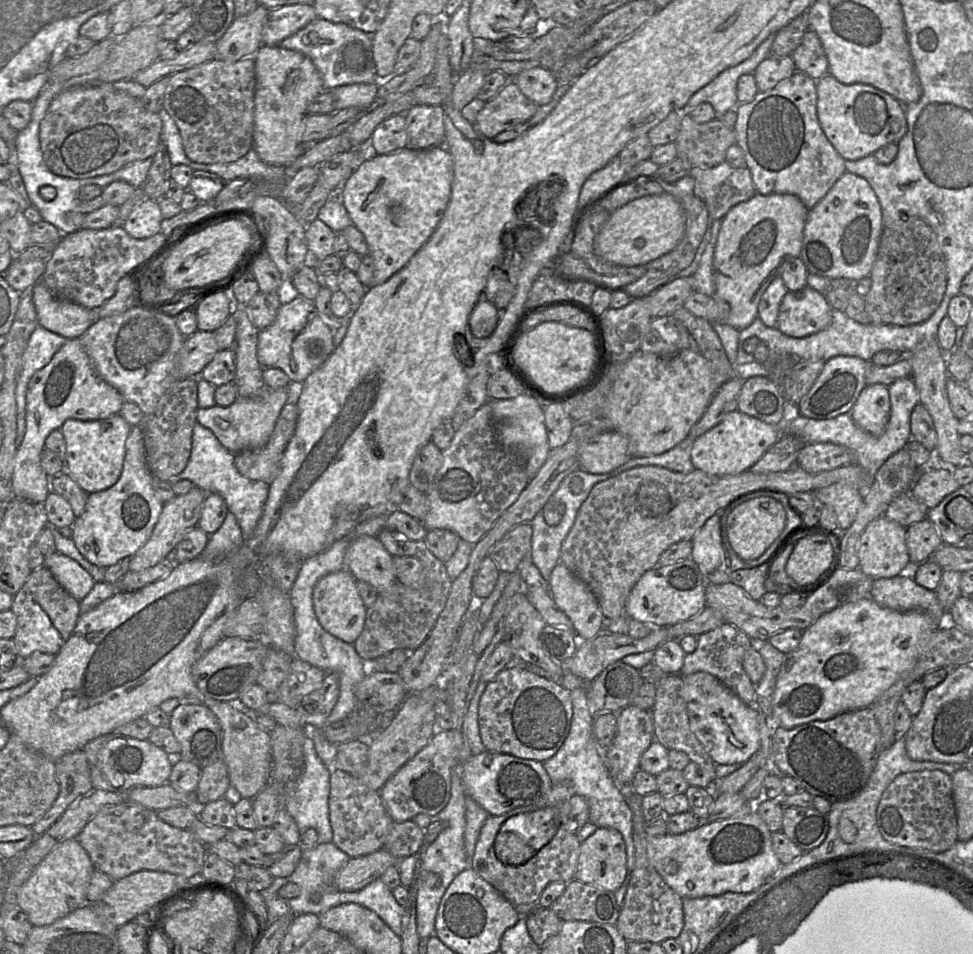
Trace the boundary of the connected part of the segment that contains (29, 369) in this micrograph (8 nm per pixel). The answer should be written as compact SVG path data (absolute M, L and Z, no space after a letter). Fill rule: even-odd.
M37 326L28 341L22 359L22 369L16 385L17 438L16 447L22 442L26 430L26 393L31 377L45 367L67 339Z

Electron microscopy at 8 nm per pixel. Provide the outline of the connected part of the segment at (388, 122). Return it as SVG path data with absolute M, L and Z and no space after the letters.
M395 114L381 122L368 142L370 152L384 155L408 146L407 124L404 114Z

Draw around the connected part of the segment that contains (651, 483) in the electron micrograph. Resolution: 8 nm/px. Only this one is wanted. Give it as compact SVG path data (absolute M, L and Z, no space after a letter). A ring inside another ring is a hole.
M856 463L840 466L819 473L808 473L797 465L780 472L754 473L746 470L735 475L716 476L701 470L690 473L674 472L656 465L633 467L618 475L598 482L581 505L575 523L562 543L560 562L584 581L596 596L606 619L616 619L625 613L628 596L648 570L657 566L661 554L672 544L691 540L699 528L719 510L723 510L734 499L747 491L772 489L786 495L797 492L813 492L834 483L852 484L862 496L874 482Z

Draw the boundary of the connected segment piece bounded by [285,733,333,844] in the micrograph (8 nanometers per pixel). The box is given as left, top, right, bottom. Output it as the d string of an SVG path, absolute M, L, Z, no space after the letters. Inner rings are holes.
M311 734L306 735L304 746L305 770L296 781L296 788L291 792L285 802L285 809L294 819L300 834L306 830L315 829L318 834L318 843L333 841L333 832L329 818L330 776L332 767L326 766L318 757Z

